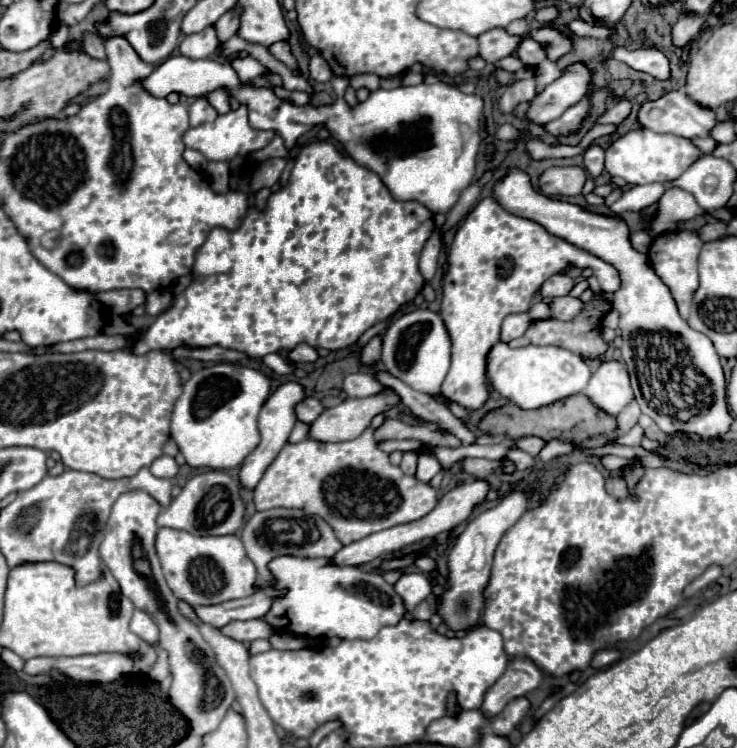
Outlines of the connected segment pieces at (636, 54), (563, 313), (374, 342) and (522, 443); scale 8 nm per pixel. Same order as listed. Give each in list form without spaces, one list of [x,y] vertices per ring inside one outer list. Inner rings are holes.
[[[616,48],[612,54],[616,60],[628,64],[632,70],[638,72],[646,72],[654,78],[666,80],[670,78],[670,66],[668,66],[668,58],[654,48],[638,48],[638,50],[628,50],[628,48]]]
[[[554,298],[554,300],[550,302],[552,316],[554,316],[554,318],[558,318],[558,320],[572,320],[572,318],[580,312],[578,308],[582,308],[582,304],[580,304],[578,300],[566,300],[564,308],[558,308],[558,298]],[[572,306],[574,306],[574,308],[572,308]]]
[[[374,336],[364,348],[362,348],[362,362],[364,364],[374,364],[380,358],[382,352],[382,336]]]
[[[534,436],[516,440],[516,448],[522,448],[522,450],[526,450],[526,452],[532,454],[532,456],[536,456],[542,446],[544,446],[544,440],[542,440],[542,438],[534,438]]]

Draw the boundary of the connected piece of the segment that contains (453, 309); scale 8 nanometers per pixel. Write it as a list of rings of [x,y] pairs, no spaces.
[[[482,198],[458,228],[448,254],[440,316],[452,340],[452,364],[442,384],[442,394],[464,406],[480,410],[490,398],[488,354],[500,342],[500,324],[512,312],[528,312],[532,296],[552,274],[568,264],[592,268],[604,292],[616,292],[622,284],[618,270],[602,258],[552,236],[534,220],[504,210],[494,198]]]

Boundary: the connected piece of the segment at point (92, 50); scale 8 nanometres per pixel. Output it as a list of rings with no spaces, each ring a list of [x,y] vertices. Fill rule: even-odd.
[[[84,34],[84,52],[96,60],[104,60],[104,42],[96,34]]]

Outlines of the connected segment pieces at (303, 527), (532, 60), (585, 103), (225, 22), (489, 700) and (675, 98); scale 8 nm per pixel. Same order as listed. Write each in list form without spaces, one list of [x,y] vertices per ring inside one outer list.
[[[272,508],[264,512],[256,512],[242,528],[242,544],[246,548],[248,558],[254,564],[262,564],[262,582],[272,582],[272,576],[266,568],[272,556],[292,554],[292,556],[326,556],[332,558],[340,548],[342,542],[336,538],[332,526],[322,520],[320,516],[308,514],[306,510],[286,510],[286,508]]]
[[[524,38],[522,44],[516,50],[516,56],[526,64],[526,66],[538,66],[546,56],[544,56],[544,48],[540,48],[538,42]]]
[[[584,96],[584,100],[580,100],[580,104],[576,104],[576,108],[570,108],[568,112],[564,112],[564,116],[560,116],[560,120],[554,120],[544,130],[548,134],[552,134],[552,136],[568,134],[568,132],[572,132],[572,130],[576,130],[580,126],[584,116],[588,114],[588,108],[590,108],[590,100],[588,100],[588,96]]]
[[[234,6],[220,20],[216,20],[214,26],[216,26],[216,32],[218,32],[218,40],[220,42],[226,42],[232,36],[236,36],[236,32],[240,28],[240,14],[242,14],[242,8],[240,6]]]
[[[512,658],[504,676],[500,676],[500,680],[488,690],[488,696],[484,696],[482,710],[488,718],[496,716],[508,702],[518,698],[518,694],[534,690],[542,678],[542,670],[530,658]]]
[[[680,88],[666,92],[658,100],[644,102],[638,110],[638,122],[642,128],[648,128],[658,134],[692,138],[708,136],[708,132],[716,124],[716,114],[714,110],[700,108]]]

